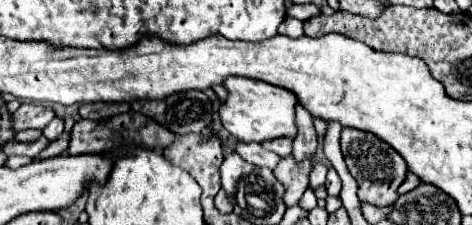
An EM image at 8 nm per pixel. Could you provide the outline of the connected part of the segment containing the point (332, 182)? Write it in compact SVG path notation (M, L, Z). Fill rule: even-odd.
M334 168L328 172L328 178L326 178L326 190L328 190L328 194L330 194L330 196L338 196L338 194L340 194L340 190L342 190L340 176L338 176L338 172L336 172Z

